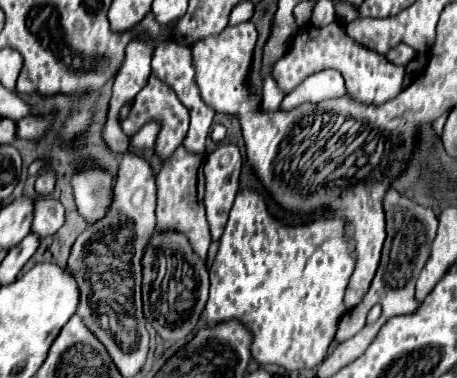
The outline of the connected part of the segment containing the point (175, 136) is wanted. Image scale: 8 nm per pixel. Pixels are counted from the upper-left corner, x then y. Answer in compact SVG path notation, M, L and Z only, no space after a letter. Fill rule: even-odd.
M150 76L148 88L149 89L142 89L138 92L136 102L134 102L134 106L132 106L132 112L130 112L130 116L122 122L122 128L124 128L124 132L126 132L128 136L132 136L132 134L136 132L136 128L142 128L142 126L148 124L148 122L160 122L162 126L160 126L160 134L158 134L158 138L156 138L154 150L156 150L158 158L160 158L162 162L166 162L166 160L174 154L174 150L182 144L182 140L184 140L184 136L186 136L186 130L188 130L188 110L180 104L180 100L178 100L178 96L172 88L168 88L168 86L166 86L164 82L160 82L156 76Z

